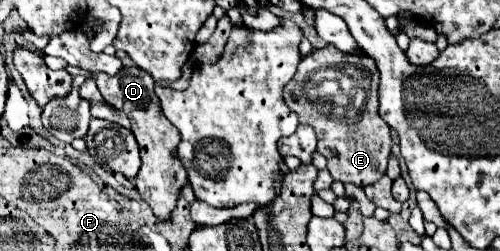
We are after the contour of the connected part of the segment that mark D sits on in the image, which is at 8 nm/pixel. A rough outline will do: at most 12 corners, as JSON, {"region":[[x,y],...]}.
{"region":[[137,66],[97,74],[103,98],[131,120],[141,148],[135,188],[169,218],[187,184],[179,130],[155,80]]}

